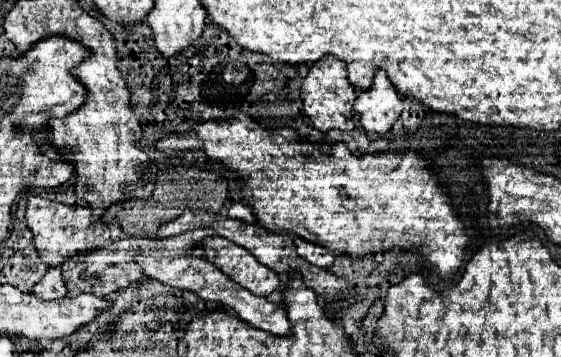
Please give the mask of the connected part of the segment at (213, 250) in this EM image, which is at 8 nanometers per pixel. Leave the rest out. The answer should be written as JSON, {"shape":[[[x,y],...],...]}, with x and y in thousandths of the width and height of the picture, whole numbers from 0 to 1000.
{"shape":[[[369,664],[362,675],[362,697],[365,720],[373,709],[373,731],[383,737],[394,759],[401,759],[401,770],[465,832],[487,821],[497,804],[497,770],[476,742],[462,737],[447,709],[440,709],[440,697],[398,692],[394,681],[405,681],[405,669]]]}

